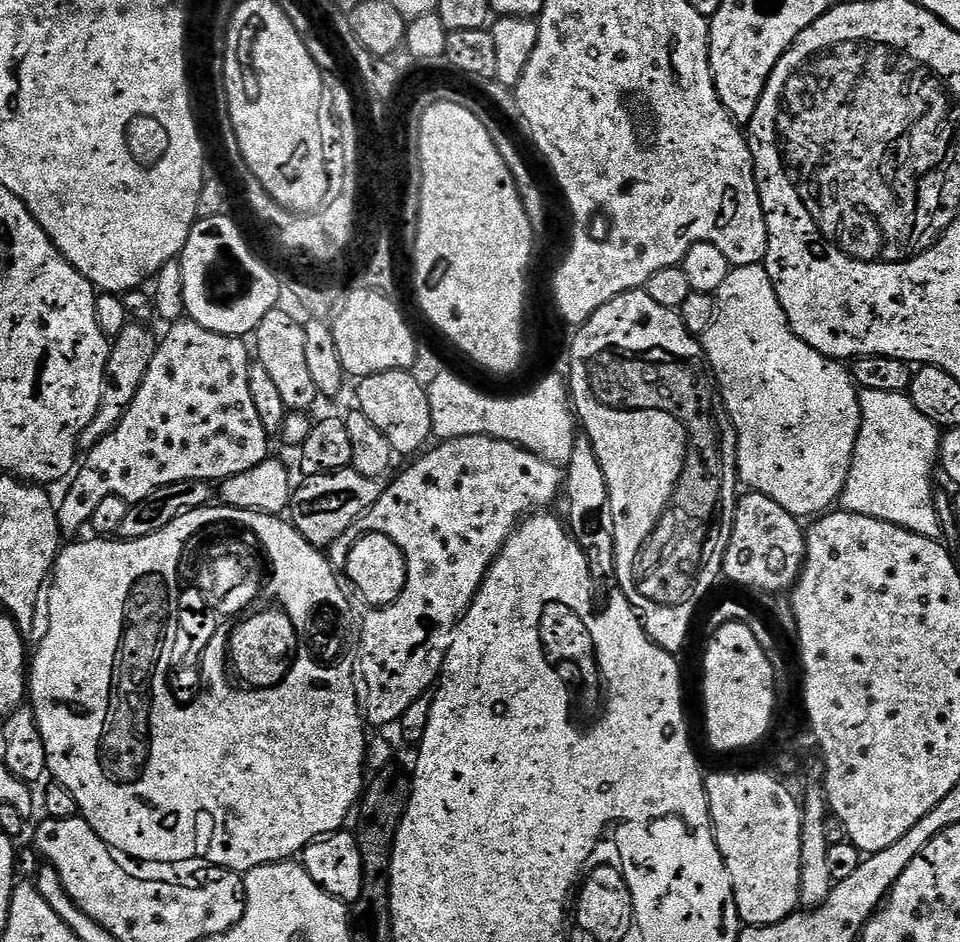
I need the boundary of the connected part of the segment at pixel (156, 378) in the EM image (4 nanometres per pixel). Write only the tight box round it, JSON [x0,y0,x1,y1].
[56,318,270,533]

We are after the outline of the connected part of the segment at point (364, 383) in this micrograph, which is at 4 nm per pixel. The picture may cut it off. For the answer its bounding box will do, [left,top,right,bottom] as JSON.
[356,371,433,457]

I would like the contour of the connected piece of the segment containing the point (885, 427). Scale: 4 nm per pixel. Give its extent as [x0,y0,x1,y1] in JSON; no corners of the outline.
[839,389,941,540]

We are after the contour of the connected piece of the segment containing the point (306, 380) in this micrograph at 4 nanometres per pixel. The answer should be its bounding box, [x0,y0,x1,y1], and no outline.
[254,307,318,413]

